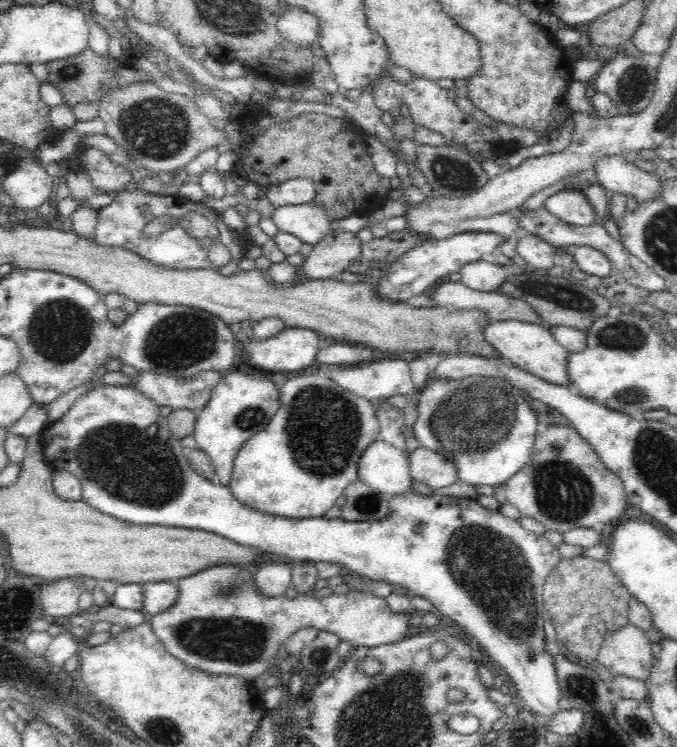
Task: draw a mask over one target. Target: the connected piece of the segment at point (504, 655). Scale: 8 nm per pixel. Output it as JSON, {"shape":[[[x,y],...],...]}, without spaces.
{"shape":[[[98,384],[87,393],[78,397],[72,406],[65,412],[61,418],[55,420],[41,430],[39,433],[41,438],[41,451],[44,462],[53,469],[67,470],[74,476],[78,477],[82,486],[80,501],[88,504],[88,506],[98,510],[102,514],[108,514],[112,518],[118,518],[122,522],[134,524],[139,526],[166,526],[186,528],[193,530],[204,530],[206,532],[218,534],[232,542],[254,546],[254,548],[262,548],[264,552],[274,552],[274,554],[282,554],[286,556],[286,560],[318,563],[318,562],[332,562],[341,567],[348,569],[351,574],[363,578],[367,582],[374,580],[390,582],[396,589],[412,590],[418,596],[424,596],[431,600],[436,613],[448,616],[454,622],[458,623],[468,631],[468,640],[470,640],[478,649],[484,653],[484,658],[487,661],[496,660],[500,666],[504,668],[510,675],[511,679],[516,684],[518,689],[517,697],[524,700],[526,708],[532,713],[545,716],[546,720],[552,720],[558,712],[560,712],[561,695],[560,685],[557,681],[555,666],[553,663],[553,656],[544,650],[544,619],[542,610],[545,608],[543,599],[543,586],[546,582],[550,572],[561,562],[558,548],[555,548],[548,539],[542,535],[529,532],[525,530],[516,519],[508,519],[506,516],[498,513],[498,510],[490,511],[483,508],[476,500],[470,498],[449,498],[444,496],[426,496],[416,491],[408,490],[406,494],[398,494],[392,498],[389,504],[389,514],[379,520],[353,521],[347,522],[342,518],[330,521],[329,519],[319,518],[304,518],[294,519],[285,517],[278,517],[277,515],[270,515],[260,513],[252,508],[243,506],[230,491],[229,486],[221,486],[216,480],[208,481],[202,478],[190,465],[189,459],[186,457],[186,451],[181,447],[181,439],[177,439],[171,433],[167,423],[167,417],[160,414],[160,407],[146,395],[138,392],[128,386],[120,385],[104,385]]]}

